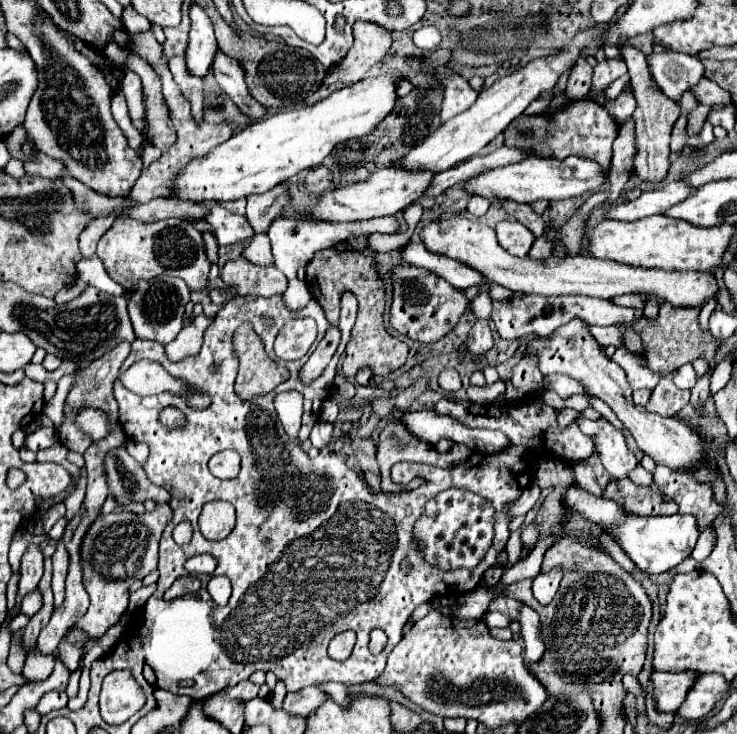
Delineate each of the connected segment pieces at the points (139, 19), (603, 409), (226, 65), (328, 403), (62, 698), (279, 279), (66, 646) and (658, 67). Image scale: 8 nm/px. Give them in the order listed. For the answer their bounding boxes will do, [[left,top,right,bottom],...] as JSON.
[[121,6,149,34],[584,394,624,430],[213,50,265,120],[321,400,337,422],[36,691,68,716],[221,258,287,296],[59,640,85,672],[647,52,703,104]]

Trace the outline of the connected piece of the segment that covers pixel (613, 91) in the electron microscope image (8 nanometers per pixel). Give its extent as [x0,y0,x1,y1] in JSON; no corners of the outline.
[605,74,629,100]

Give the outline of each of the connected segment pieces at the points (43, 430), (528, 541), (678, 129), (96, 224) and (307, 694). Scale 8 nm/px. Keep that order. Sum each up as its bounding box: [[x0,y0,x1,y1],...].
[[24,427,58,451],[521,524,539,558],[671,114,687,152],[81,212,117,258],[283,686,329,716]]

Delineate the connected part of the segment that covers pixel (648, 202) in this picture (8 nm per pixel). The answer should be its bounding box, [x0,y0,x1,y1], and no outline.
[605,180,695,222]

